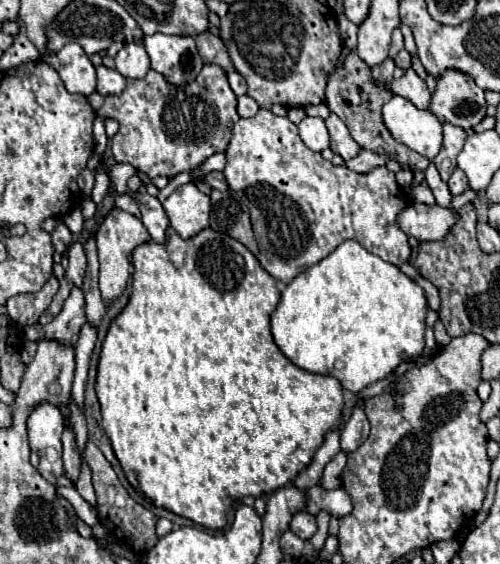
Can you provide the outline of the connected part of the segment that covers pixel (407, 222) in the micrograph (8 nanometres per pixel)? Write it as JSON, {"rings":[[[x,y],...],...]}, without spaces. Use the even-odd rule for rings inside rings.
{"rings":[[[409,205],[403,213],[399,213],[397,223],[399,227],[415,237],[417,241],[441,241],[449,235],[453,223],[457,223],[457,211],[451,207],[441,205]]]}

